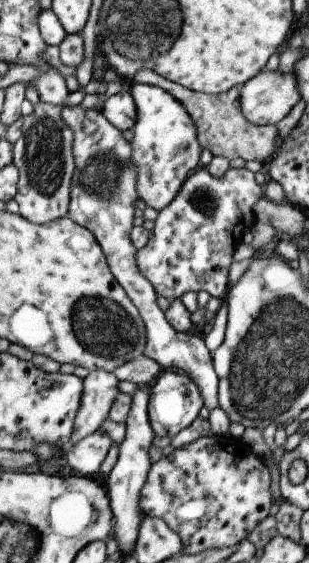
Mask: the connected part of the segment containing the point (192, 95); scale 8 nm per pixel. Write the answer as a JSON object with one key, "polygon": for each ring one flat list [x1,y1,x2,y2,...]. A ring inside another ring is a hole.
{"polygon":[[144,69,134,73,132,83,159,86,174,97,189,114,196,129,196,138,202,149,208,149,213,156,223,156,228,160,241,158,266,163,277,151,278,133,275,126,260,126,247,121,240,110,240,87,235,86,216,94,204,94,185,89,182,85,170,82,154,71]]}

